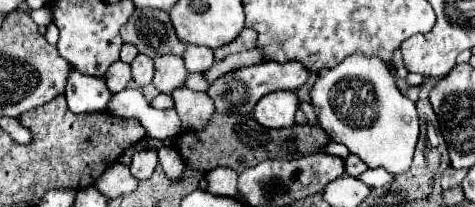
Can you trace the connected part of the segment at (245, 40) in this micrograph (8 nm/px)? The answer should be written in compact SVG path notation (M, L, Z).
M243 29L241 35L233 43L215 49L215 59L225 59L227 55L241 53L241 51L249 51L253 47L257 47L257 33L253 29Z

